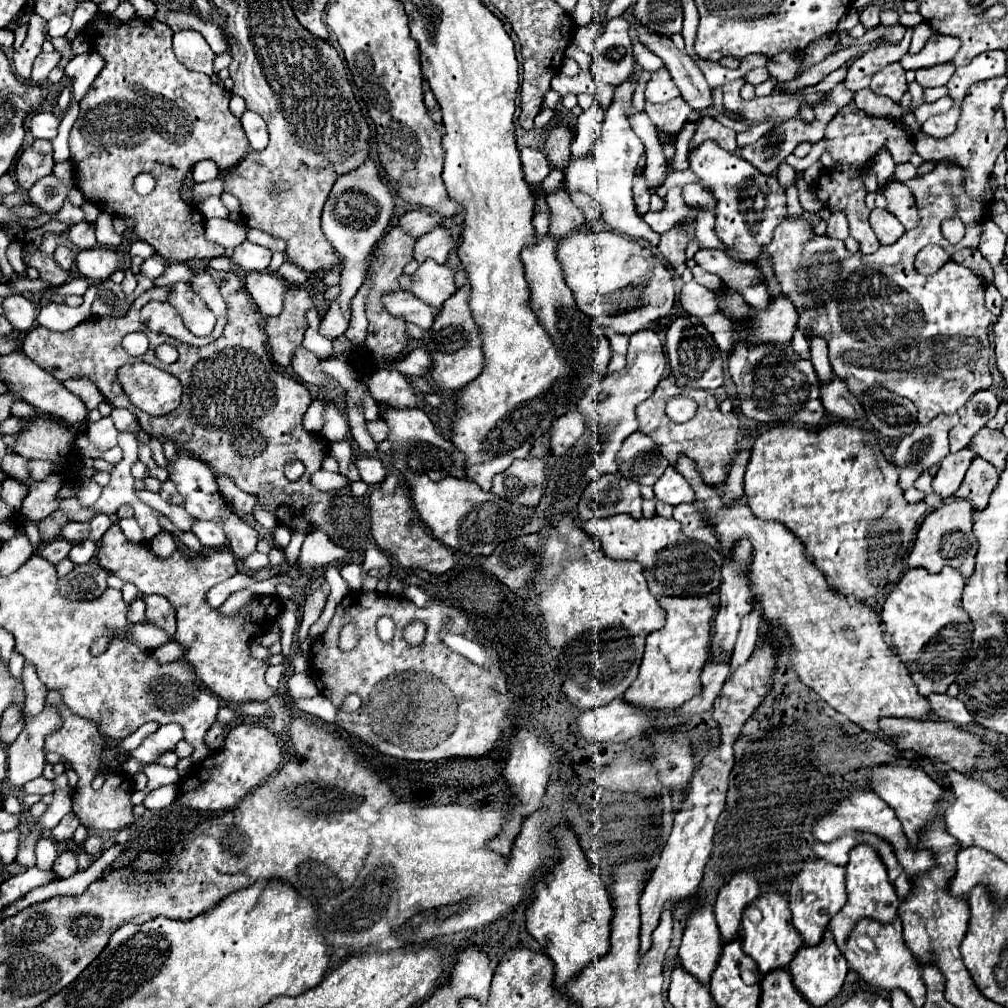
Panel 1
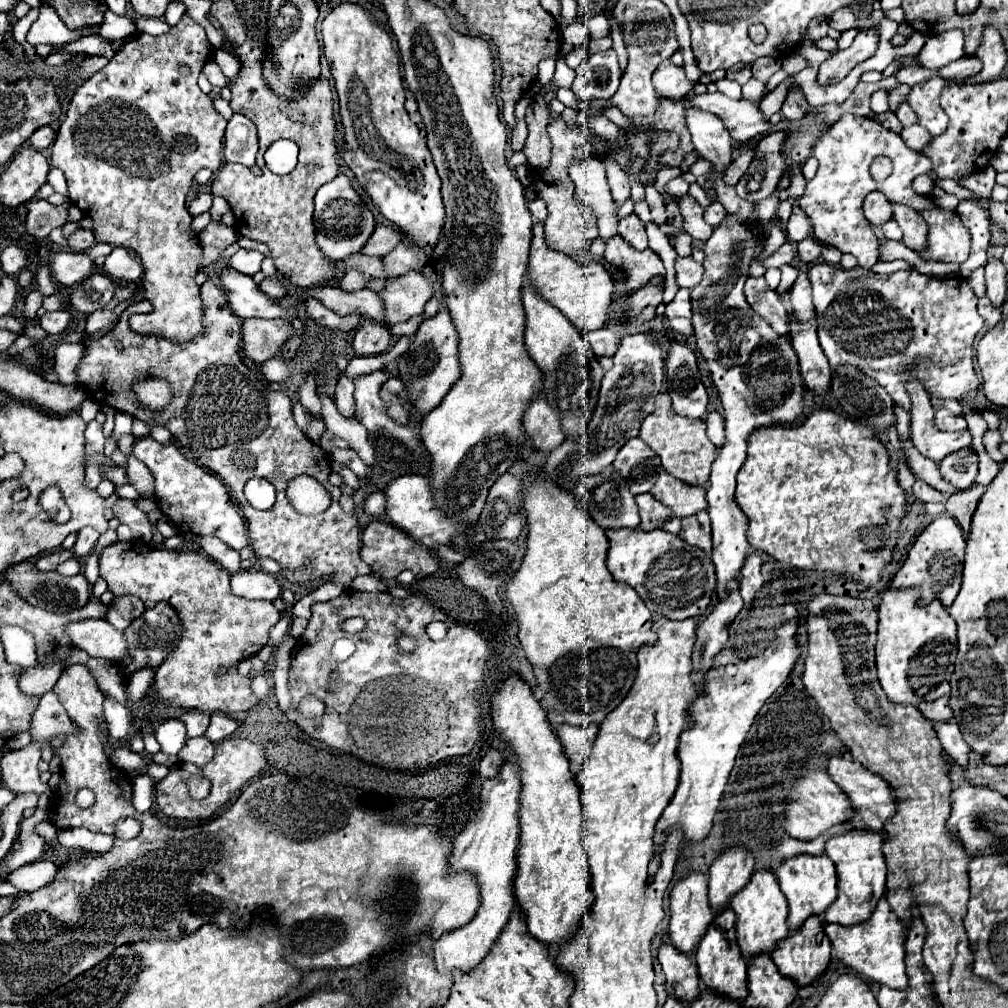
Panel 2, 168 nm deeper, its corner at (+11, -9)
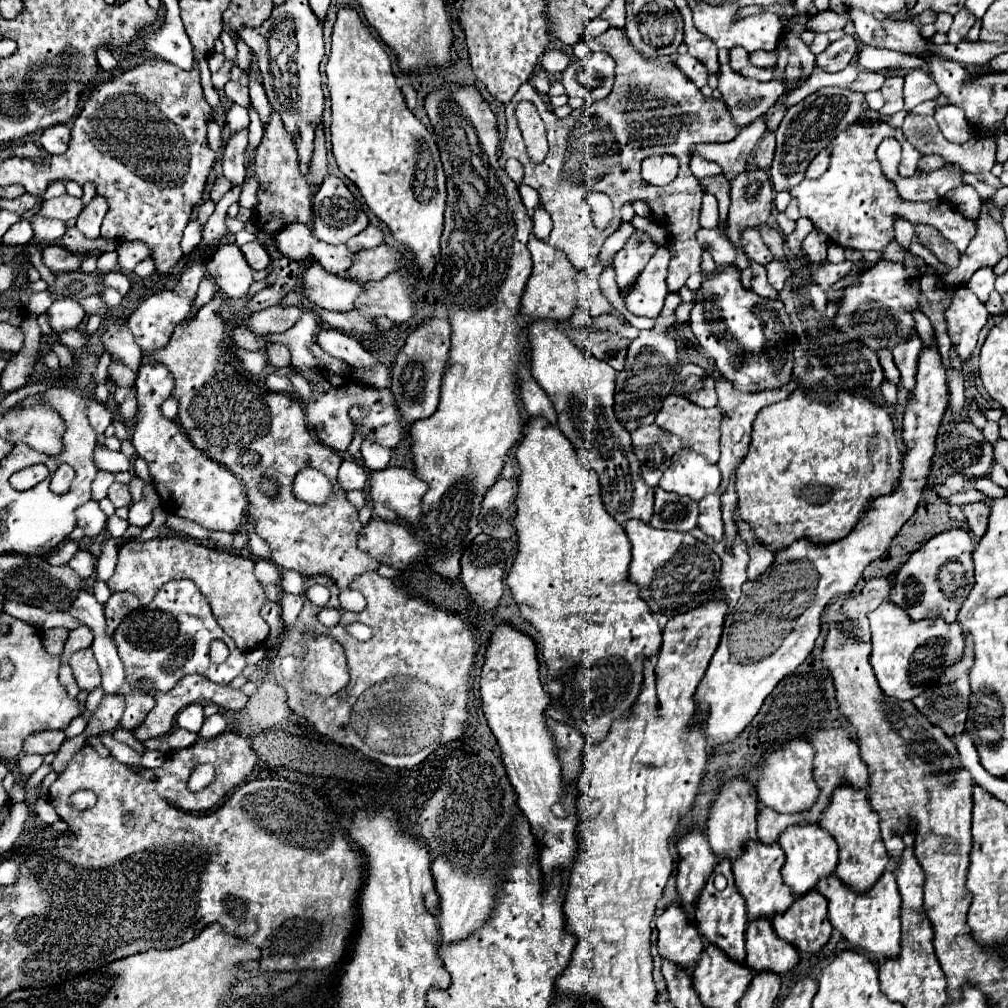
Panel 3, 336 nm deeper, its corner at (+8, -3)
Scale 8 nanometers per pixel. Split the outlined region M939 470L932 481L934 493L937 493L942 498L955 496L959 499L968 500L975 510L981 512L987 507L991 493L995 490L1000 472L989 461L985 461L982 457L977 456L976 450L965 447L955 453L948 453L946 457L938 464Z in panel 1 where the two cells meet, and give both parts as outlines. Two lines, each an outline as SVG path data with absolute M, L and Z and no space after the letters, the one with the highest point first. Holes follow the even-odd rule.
M969 446L955 453L949 452L938 464L939 470L932 481L934 493L944 499L954 496L976 457L976 450L972 450Z
M977 456L971 462L969 470L954 496L968 500L975 510L981 512L987 507L991 493L995 490L1000 472L989 461Z

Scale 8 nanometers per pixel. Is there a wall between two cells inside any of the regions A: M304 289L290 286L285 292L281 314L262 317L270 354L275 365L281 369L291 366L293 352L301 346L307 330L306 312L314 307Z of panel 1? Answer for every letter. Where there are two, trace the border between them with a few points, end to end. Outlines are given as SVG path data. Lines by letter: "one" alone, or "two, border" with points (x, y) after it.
A: one

